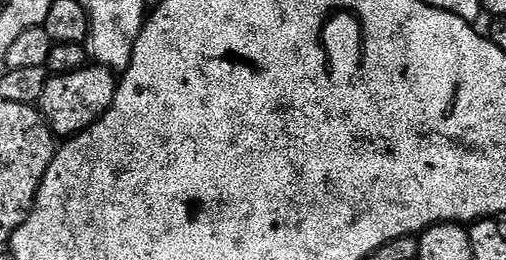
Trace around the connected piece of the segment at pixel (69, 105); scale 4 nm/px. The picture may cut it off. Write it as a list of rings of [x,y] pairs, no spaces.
[[[85,65],[76,71],[53,74],[38,102],[39,110],[57,136],[71,137],[94,125],[108,112],[116,96],[117,76],[111,67]]]

